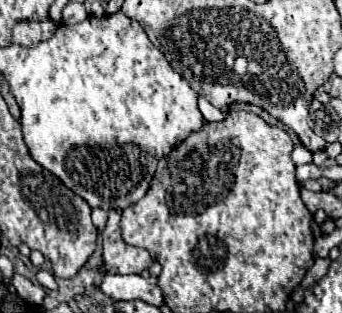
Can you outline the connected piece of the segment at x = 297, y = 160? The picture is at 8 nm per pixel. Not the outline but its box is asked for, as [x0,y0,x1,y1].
[291,144,313,166]

